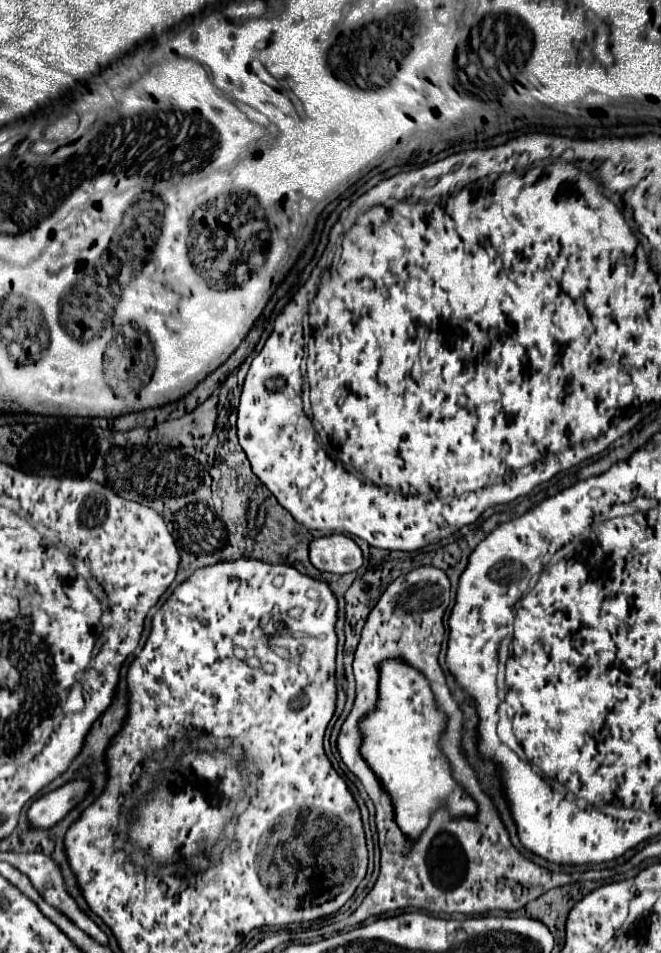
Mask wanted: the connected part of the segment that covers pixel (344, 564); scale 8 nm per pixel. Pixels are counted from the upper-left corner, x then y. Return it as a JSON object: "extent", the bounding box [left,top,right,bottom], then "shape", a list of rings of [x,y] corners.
{"extent":[309,534,363,574],"shape":[[[345,534],[315,538],[309,544],[309,558],[315,568],[335,574],[355,572],[363,564],[361,548]]]}

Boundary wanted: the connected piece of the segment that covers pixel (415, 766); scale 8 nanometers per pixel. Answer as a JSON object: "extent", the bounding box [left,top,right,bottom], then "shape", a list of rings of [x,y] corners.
{"extent":[361,660,477,838],"shape":[[[385,660],[383,662],[377,706],[361,722],[361,730],[363,730],[363,734],[361,734],[363,736],[361,754],[367,760],[367,764],[371,766],[371,770],[377,774],[377,778],[381,780],[383,788],[387,788],[387,792],[391,794],[393,808],[395,808],[395,820],[397,820],[399,828],[409,838],[415,838],[425,830],[425,826],[429,824],[431,812],[437,810],[441,804],[447,806],[453,816],[463,816],[463,814],[473,816],[477,812],[477,804],[453,780],[449,762],[437,746],[439,734],[445,728],[445,720],[447,718],[433,704],[433,694],[431,694],[431,688],[429,688],[427,680],[415,668],[407,666],[403,660]]]}

